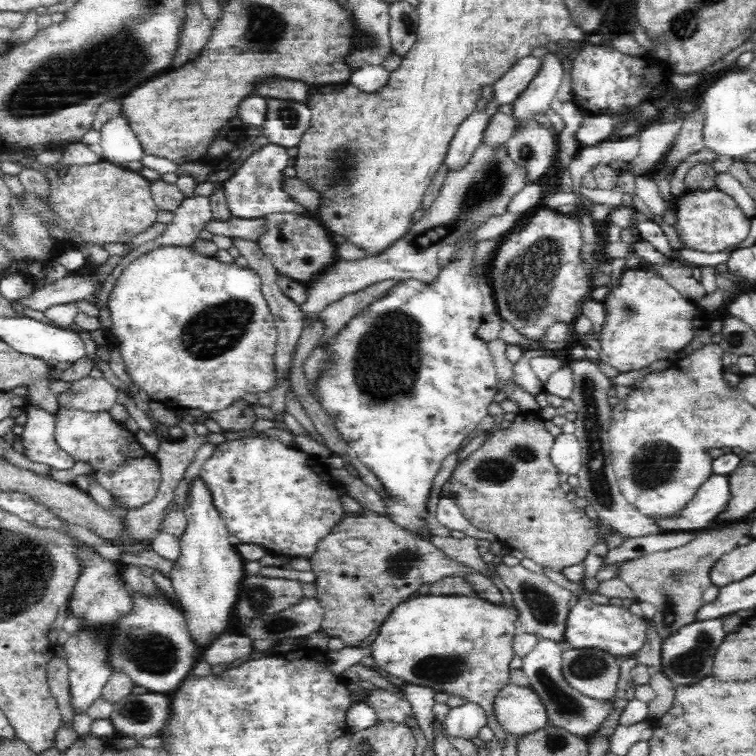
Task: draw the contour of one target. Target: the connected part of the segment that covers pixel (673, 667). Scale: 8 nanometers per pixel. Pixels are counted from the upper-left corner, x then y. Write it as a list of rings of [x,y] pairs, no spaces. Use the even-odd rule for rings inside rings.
[[[723,619],[696,622],[680,628],[676,636],[670,636],[662,644],[662,667],[664,675],[678,687],[688,687],[713,676],[713,658],[717,648],[724,642]]]

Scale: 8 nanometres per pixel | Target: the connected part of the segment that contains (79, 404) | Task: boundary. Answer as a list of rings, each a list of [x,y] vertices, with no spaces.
[[[89,374],[74,379],[71,384],[56,394],[60,409],[82,410],[86,413],[110,411],[116,404],[117,389],[102,378],[92,378]]]

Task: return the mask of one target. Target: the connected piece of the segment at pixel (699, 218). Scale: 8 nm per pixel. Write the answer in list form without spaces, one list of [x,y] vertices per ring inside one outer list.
[[[715,188],[711,192],[685,194],[676,199],[675,208],[680,217],[680,229],[688,243],[688,248],[714,252],[725,246],[742,242],[750,234],[750,217],[746,217],[735,201],[722,191]]]

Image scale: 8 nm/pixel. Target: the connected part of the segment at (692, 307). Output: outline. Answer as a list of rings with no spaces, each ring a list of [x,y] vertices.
[[[653,267],[625,269],[617,285],[608,289],[602,303],[605,311],[598,336],[601,344],[598,360],[614,366],[620,373],[640,370],[672,352],[684,350],[696,331],[707,330],[712,321],[700,305],[684,298]]]

